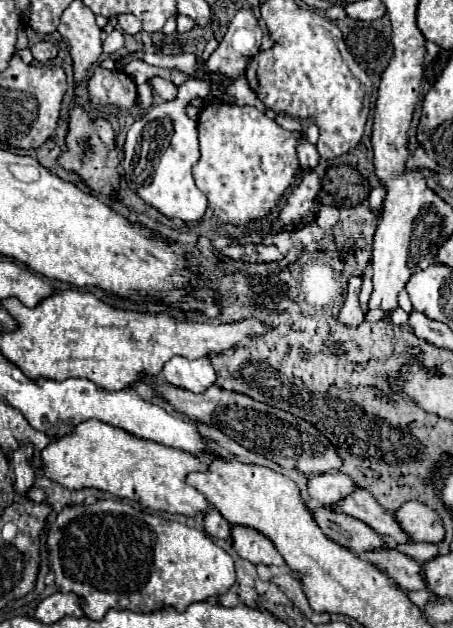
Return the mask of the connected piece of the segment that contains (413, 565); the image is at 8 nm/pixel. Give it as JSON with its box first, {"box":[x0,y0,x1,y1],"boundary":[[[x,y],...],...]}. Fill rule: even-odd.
{"box":[360,549,430,591],"boundary":[[[380,549],[372,553],[360,553],[360,559],[374,563],[376,567],[384,569],[396,585],[400,585],[406,591],[430,591],[422,573],[422,565],[396,551],[396,549]]]}

